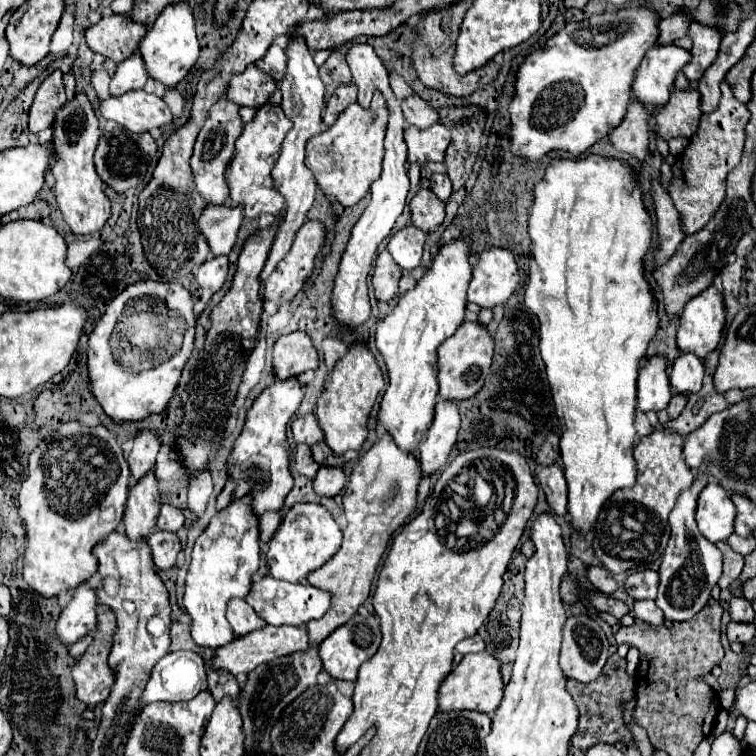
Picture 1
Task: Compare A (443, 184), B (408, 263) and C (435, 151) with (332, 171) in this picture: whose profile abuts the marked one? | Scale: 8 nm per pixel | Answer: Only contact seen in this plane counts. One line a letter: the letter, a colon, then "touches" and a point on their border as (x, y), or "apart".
A: apart
B: apart
C: apart

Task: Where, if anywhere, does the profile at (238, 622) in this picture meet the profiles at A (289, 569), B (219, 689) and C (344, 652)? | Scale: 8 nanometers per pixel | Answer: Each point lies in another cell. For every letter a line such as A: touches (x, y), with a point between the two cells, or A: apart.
A: apart
B: apart
C: apart

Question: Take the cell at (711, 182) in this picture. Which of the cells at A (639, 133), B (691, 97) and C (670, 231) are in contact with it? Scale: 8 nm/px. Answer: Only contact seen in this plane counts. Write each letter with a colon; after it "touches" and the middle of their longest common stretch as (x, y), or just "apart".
A: apart
B: touches (697, 128)
C: touches (673, 203)

